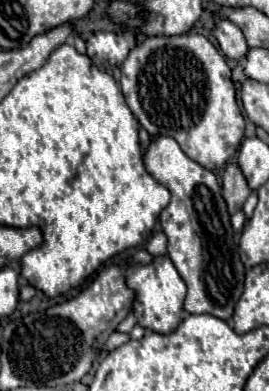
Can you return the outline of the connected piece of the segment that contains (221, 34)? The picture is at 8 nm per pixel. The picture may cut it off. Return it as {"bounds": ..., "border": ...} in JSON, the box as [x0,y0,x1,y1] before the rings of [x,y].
{"bounds":[216,21,248,61],"border":[[[216,21],[216,39],[220,43],[222,53],[228,59],[242,61],[246,57],[246,53],[248,53],[246,39],[240,33],[240,29],[236,29],[236,25],[232,25],[230,21]]]}

